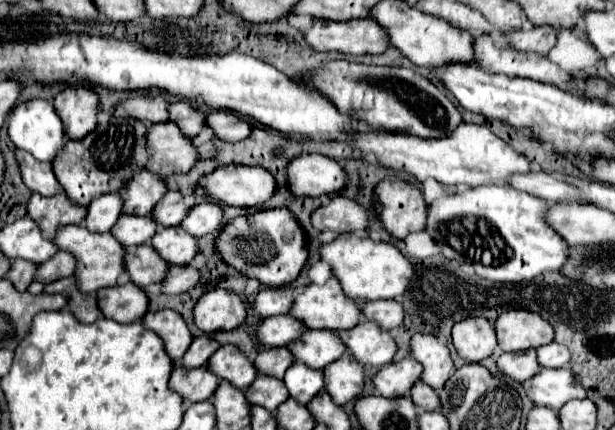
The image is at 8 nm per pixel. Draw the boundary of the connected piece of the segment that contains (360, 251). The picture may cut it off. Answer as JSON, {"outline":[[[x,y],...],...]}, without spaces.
{"outline":[[[340,234],[336,240],[322,244],[320,260],[332,266],[332,274],[342,284],[344,294],[356,302],[396,298],[406,290],[412,276],[412,264],[398,248],[388,242],[372,242],[368,236],[358,234]]]}

